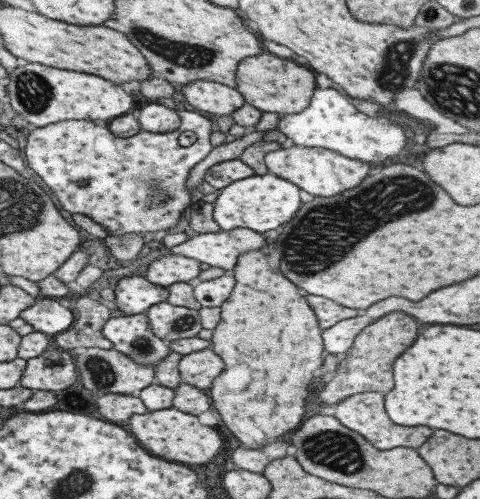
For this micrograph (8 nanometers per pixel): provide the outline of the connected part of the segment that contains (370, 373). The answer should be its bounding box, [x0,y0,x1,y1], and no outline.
[317,311,417,404]

